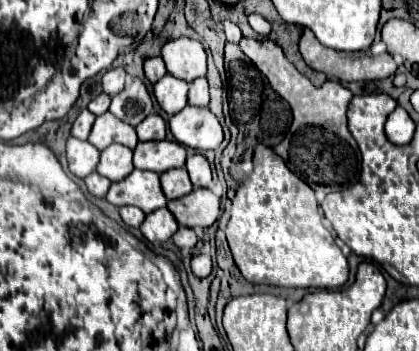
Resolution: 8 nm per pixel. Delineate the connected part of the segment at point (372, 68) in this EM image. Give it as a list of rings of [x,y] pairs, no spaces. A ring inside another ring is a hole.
[[[304,29],[300,37],[300,53],[304,61],[326,75],[334,75],[342,81],[378,81],[392,77],[398,69],[392,55],[360,55],[352,57],[342,51],[332,51],[324,47],[310,29]]]

